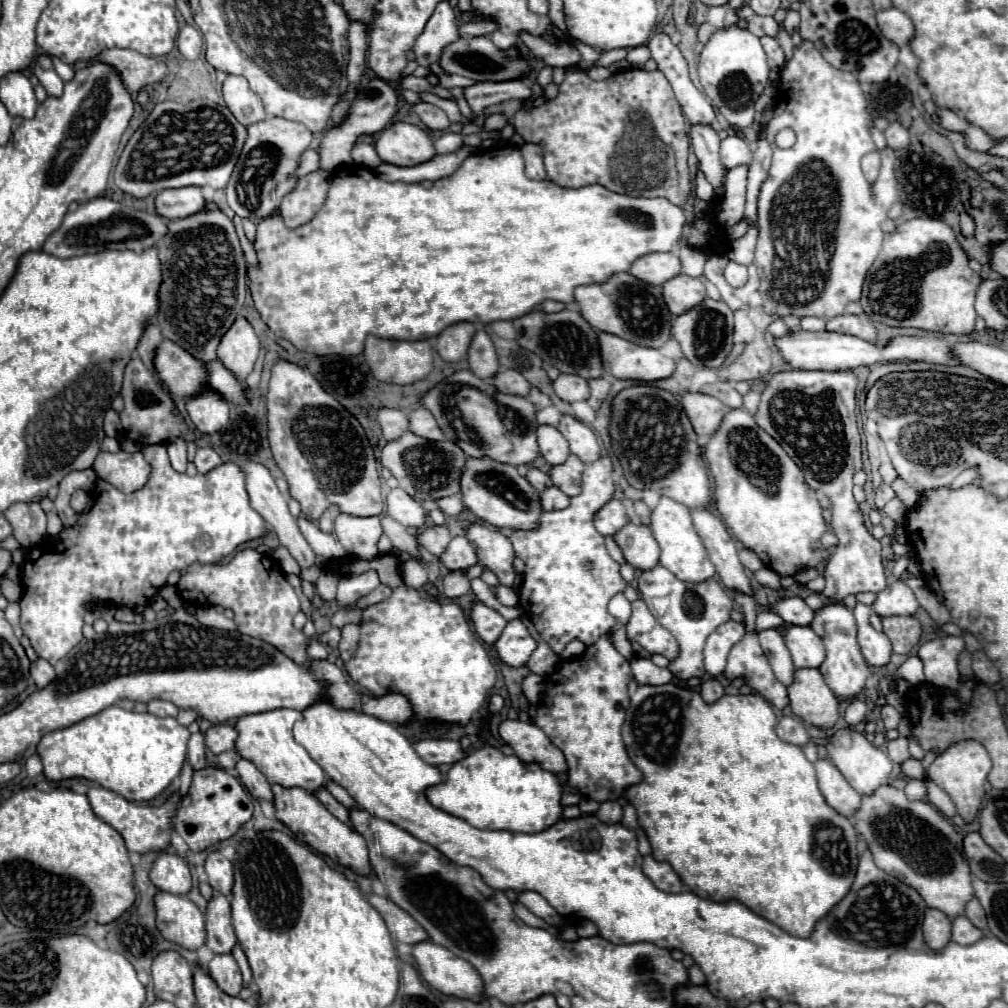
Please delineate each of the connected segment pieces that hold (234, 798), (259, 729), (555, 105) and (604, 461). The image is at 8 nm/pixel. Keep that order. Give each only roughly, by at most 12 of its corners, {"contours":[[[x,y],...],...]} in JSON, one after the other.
{"contours":[[[231,771],[193,773],[173,827],[191,847],[233,837],[253,801]],[[295,709],[237,719],[235,749],[271,785],[315,791],[323,769],[293,739]],[[661,71],[515,113],[561,187],[691,197],[687,123]],[[609,455],[541,527],[513,531],[519,603],[559,655],[615,625],[627,587],[595,529]]]}

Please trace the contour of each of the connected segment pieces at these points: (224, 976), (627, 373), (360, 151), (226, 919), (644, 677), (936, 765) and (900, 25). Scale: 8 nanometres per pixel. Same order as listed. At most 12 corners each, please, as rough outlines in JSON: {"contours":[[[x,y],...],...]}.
{"contours":[[[215,955],[207,971],[223,993],[239,997],[243,979],[233,955]],[[601,335],[605,373],[659,381],[675,361],[657,349]],[[355,145],[357,165],[375,169],[383,163],[373,145]],[[215,895],[205,913],[207,947],[231,953],[237,937],[231,905]],[[633,659],[633,677],[641,685],[673,681],[669,669],[651,659]],[[977,741],[947,747],[929,777],[965,823],[985,797],[991,759]],[[895,7],[879,11],[881,33],[899,47],[915,35],[909,15]]]}

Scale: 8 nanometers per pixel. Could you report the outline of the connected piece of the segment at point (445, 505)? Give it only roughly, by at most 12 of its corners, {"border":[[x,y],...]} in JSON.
{"border":[[459,495],[437,501],[445,515],[457,517],[465,511]]}

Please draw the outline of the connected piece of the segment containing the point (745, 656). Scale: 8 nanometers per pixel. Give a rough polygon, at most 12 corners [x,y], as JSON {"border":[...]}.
{"border":[[757,633],[731,649],[723,673],[745,683],[777,709],[789,703],[758,646]]}

